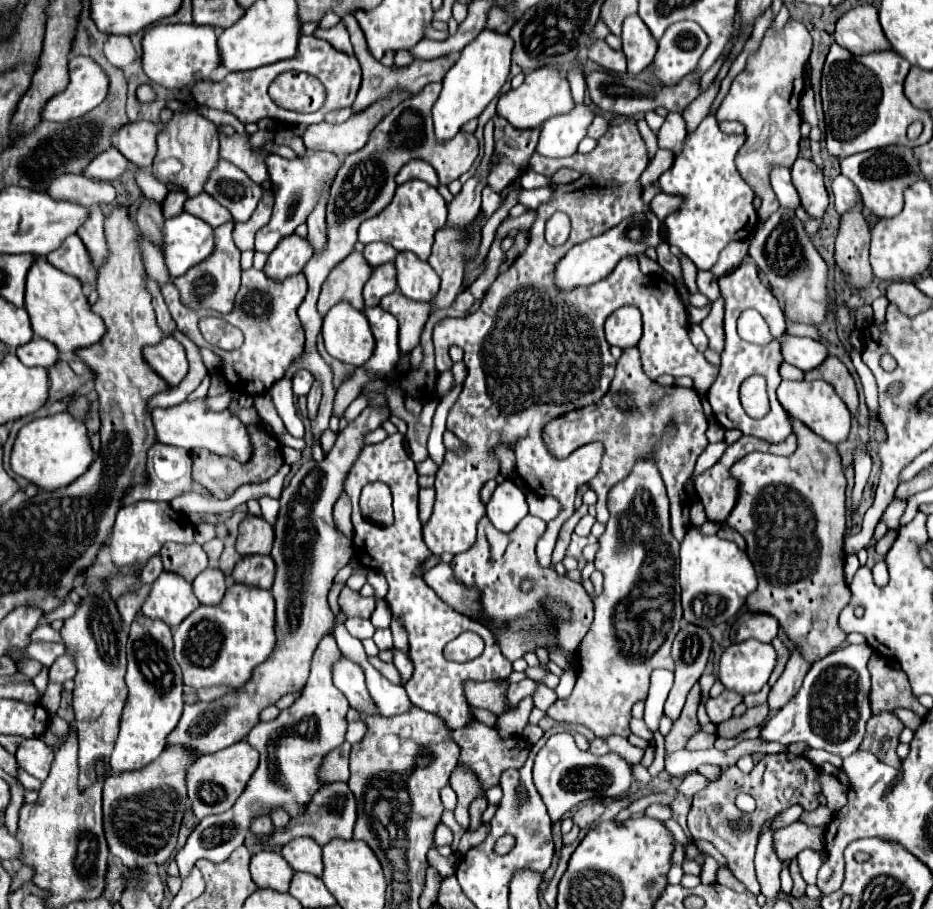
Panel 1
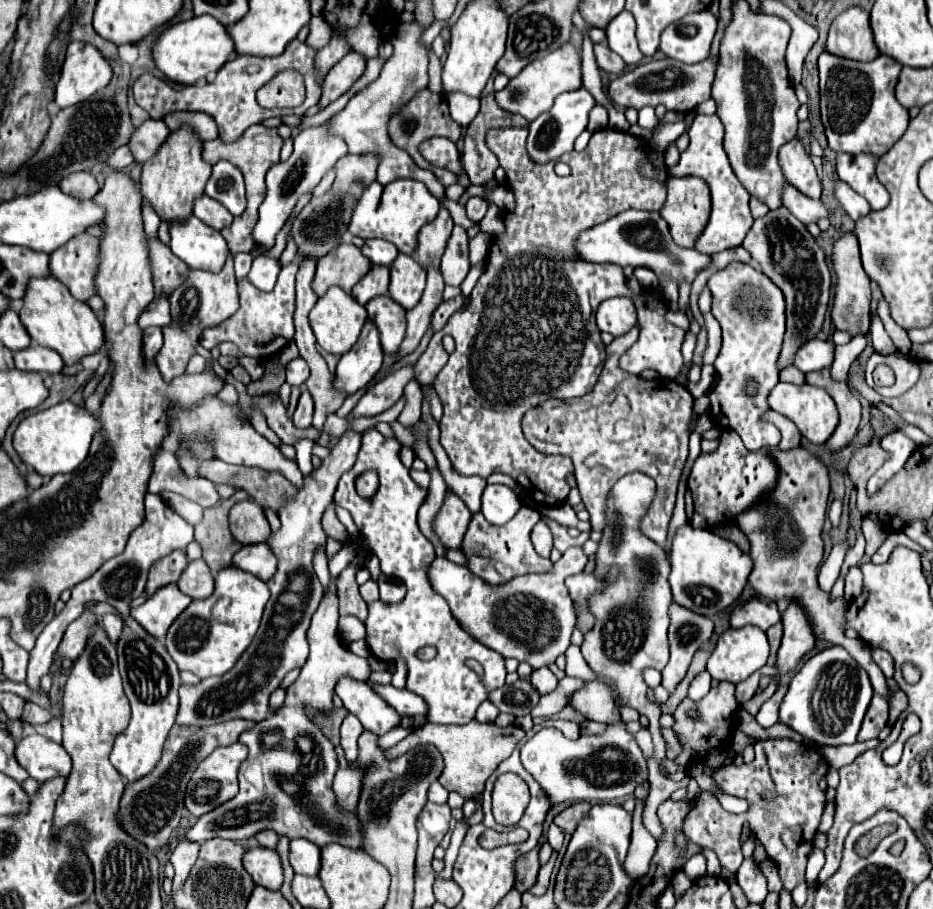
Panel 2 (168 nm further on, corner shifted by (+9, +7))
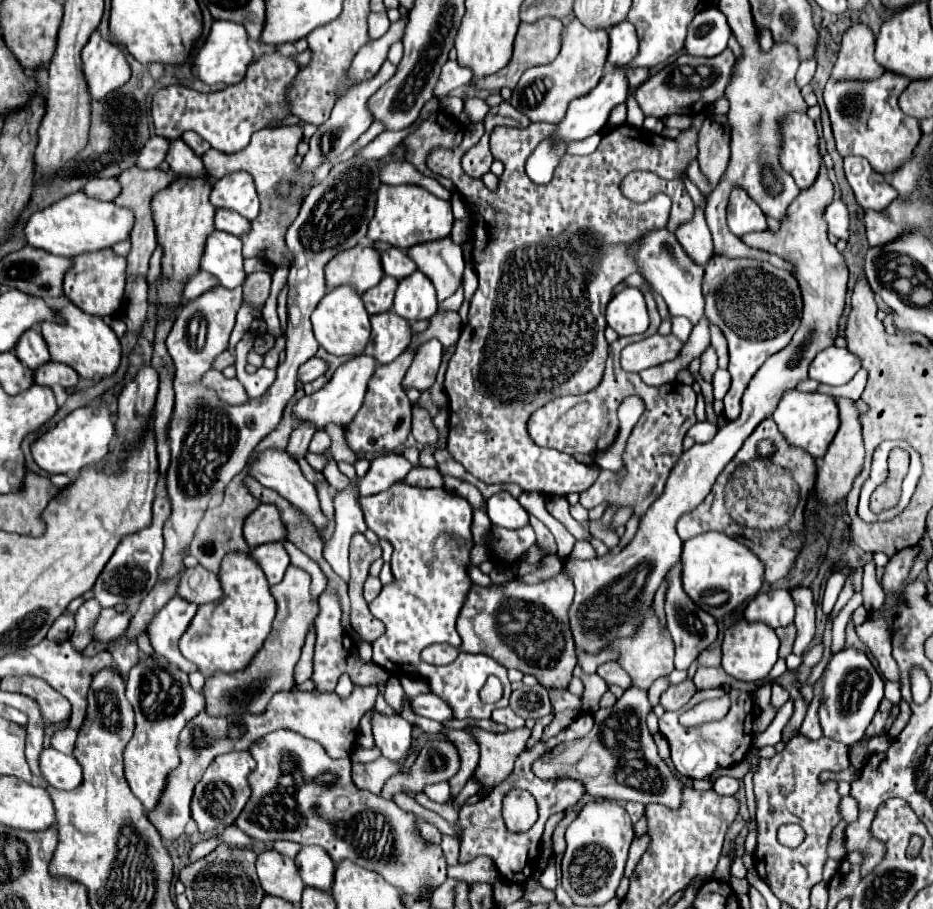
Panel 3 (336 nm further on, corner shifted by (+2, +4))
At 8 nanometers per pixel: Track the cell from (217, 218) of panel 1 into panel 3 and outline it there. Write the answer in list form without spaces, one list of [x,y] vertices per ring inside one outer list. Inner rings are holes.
[[[218,208],[216,210],[216,216],[214,216],[214,226],[222,232],[228,232],[228,234],[234,234],[234,236],[242,236],[250,230],[250,222],[242,216],[238,216],[236,212],[232,210],[226,210],[226,208]]]

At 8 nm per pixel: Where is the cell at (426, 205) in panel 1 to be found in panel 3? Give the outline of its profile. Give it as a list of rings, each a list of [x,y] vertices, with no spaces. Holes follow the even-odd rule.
[[[382,184],[378,190],[376,214],[368,226],[368,238],[382,240],[382,242],[388,242],[390,246],[406,250],[414,244],[448,236],[452,230],[452,222],[454,222],[454,216],[452,216],[450,202],[436,198],[428,190],[412,184],[406,184],[406,186]]]

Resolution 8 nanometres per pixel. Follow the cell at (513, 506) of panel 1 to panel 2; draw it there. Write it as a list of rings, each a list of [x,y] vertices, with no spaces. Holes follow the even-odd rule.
[[[487,485],[483,491],[481,513],[493,525],[505,525],[517,511],[521,503],[517,495],[505,485]]]

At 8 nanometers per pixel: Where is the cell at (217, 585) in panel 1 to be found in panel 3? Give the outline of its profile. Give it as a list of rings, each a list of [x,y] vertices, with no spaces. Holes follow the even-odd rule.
[[[202,566],[188,568],[184,572],[182,582],[178,586],[178,592],[182,598],[186,598],[188,602],[194,602],[198,606],[208,604],[208,602],[216,602],[222,596],[218,576]]]

